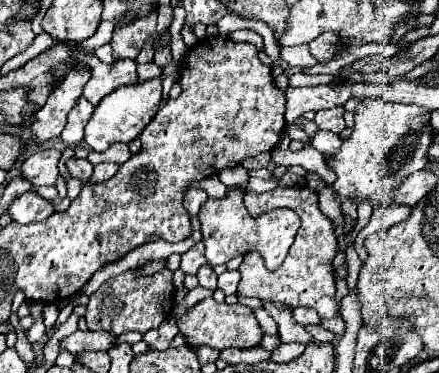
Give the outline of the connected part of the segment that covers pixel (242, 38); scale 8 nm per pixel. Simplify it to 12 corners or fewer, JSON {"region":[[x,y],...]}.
{"region":[[252,30],[229,35],[234,42],[249,42],[264,50],[262,37]]}

